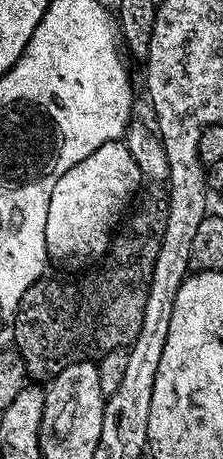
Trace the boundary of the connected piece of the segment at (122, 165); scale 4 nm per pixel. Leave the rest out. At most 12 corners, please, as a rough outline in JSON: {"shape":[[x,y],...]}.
{"shape":[[112,140],[71,166],[47,206],[50,261],[82,266],[143,183]]}

